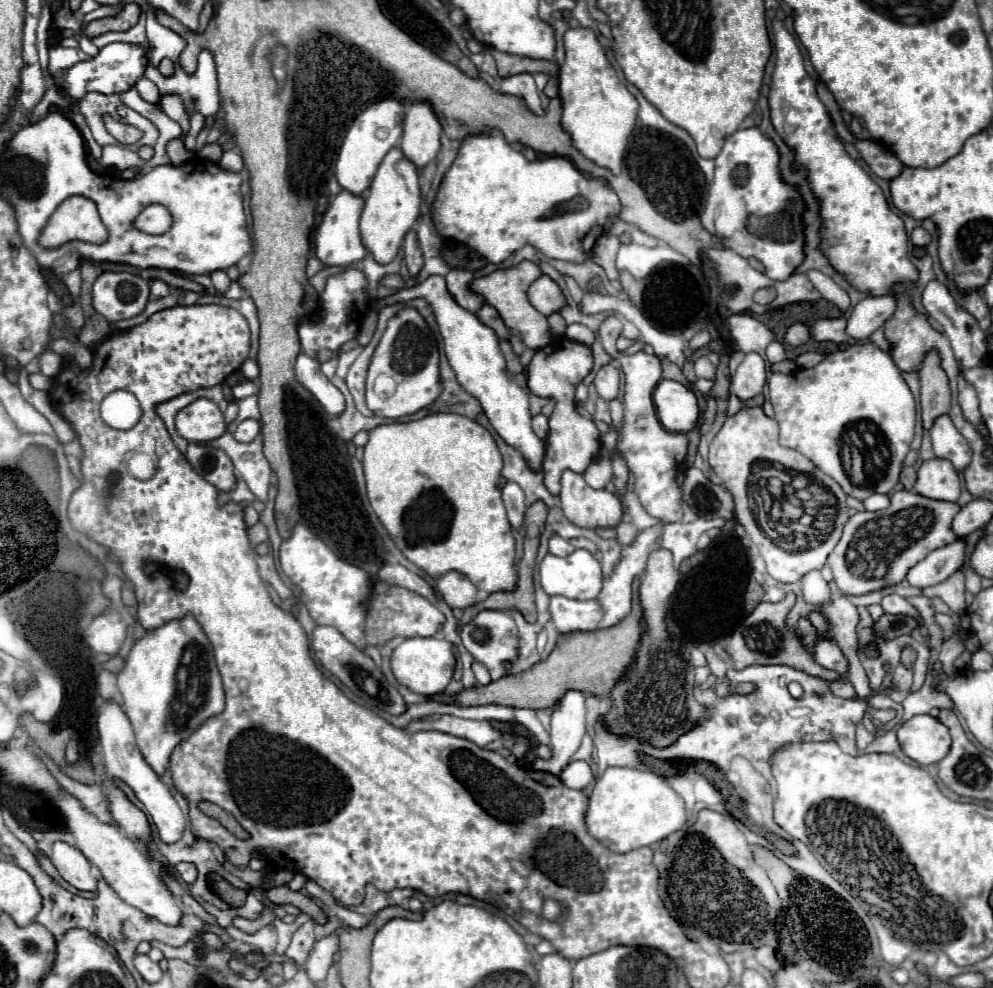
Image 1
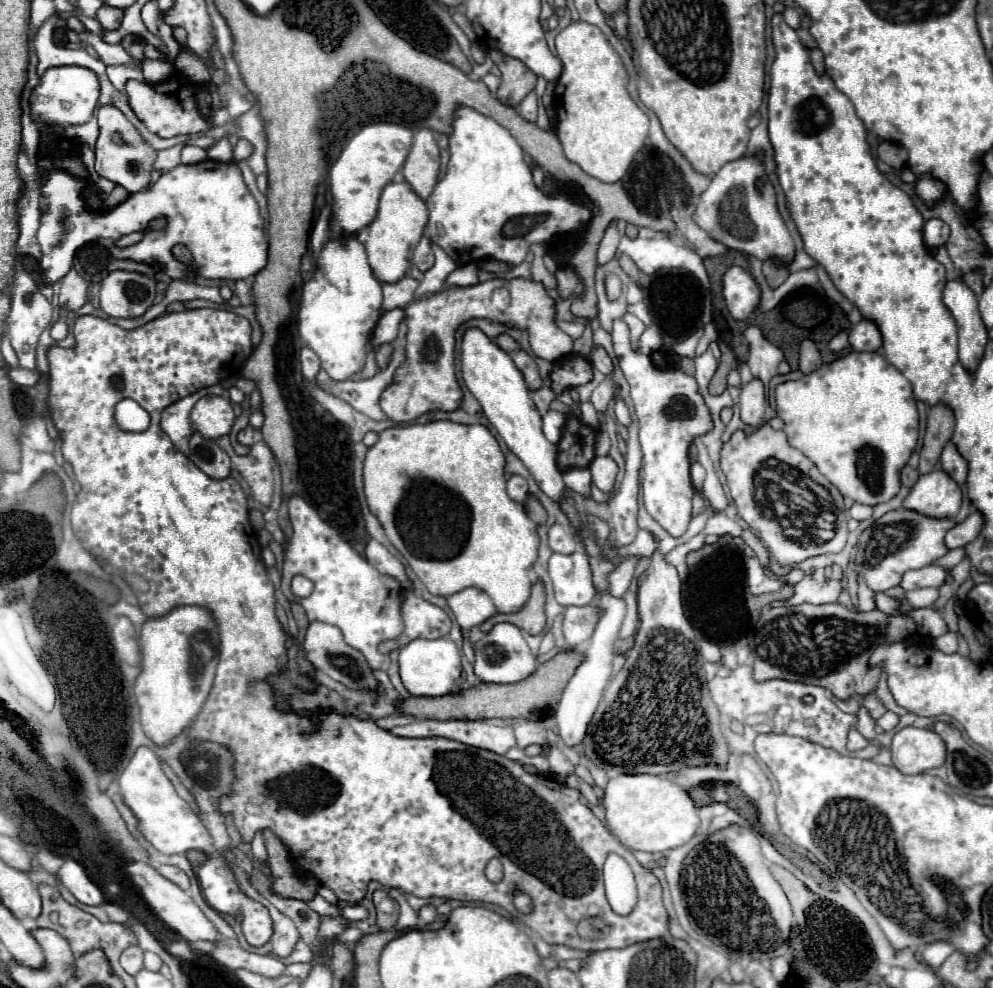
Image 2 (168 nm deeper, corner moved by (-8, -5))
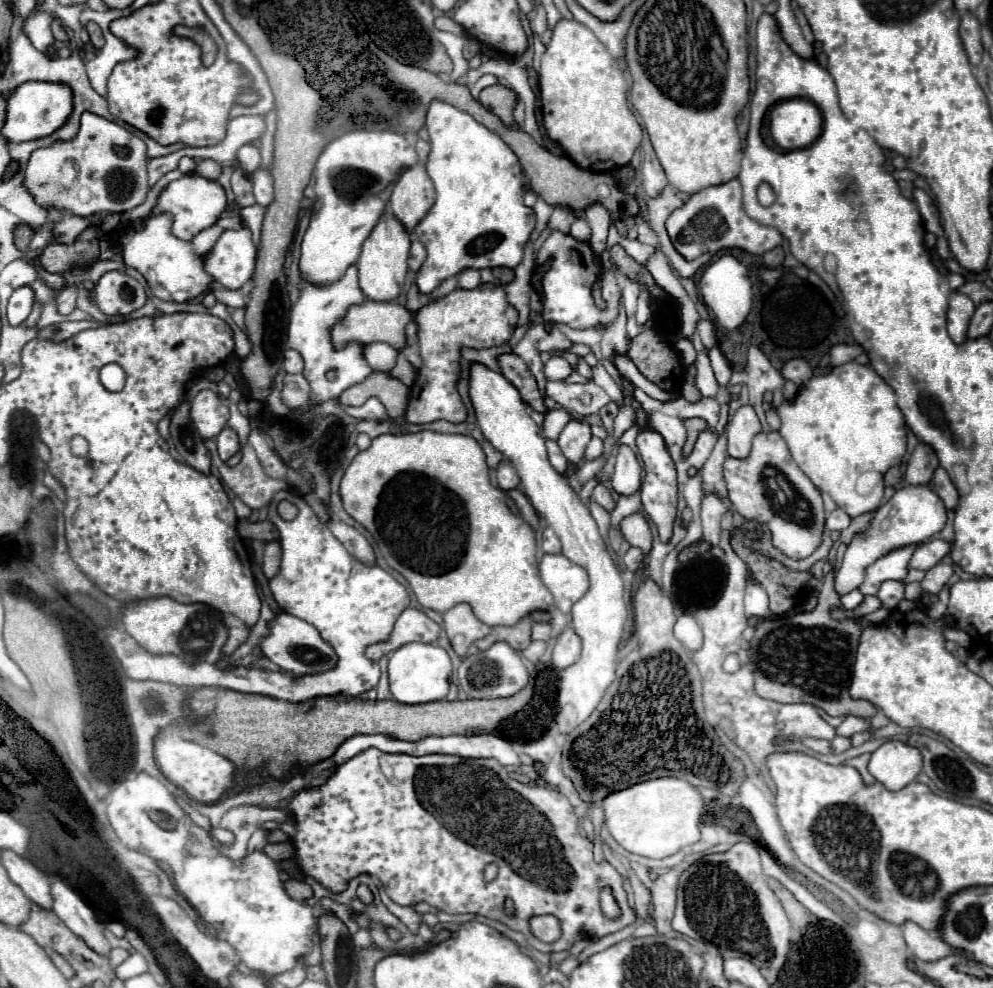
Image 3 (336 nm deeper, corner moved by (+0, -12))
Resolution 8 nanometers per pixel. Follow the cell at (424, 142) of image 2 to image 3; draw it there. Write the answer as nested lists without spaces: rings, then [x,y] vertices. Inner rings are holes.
[[[415,164],[405,168],[395,180],[389,208],[405,224],[405,228],[411,230],[433,206],[433,196],[433,182],[429,180],[425,166]]]

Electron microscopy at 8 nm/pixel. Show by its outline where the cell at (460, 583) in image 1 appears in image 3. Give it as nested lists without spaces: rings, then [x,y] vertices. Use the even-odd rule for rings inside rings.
[[[457,604],[443,614],[443,628],[457,656],[465,656],[467,648],[485,638],[491,632],[491,626],[483,624],[469,604]]]

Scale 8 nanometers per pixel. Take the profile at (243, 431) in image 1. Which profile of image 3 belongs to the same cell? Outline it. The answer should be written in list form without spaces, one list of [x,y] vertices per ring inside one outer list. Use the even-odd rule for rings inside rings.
[[[225,428],[225,430],[217,436],[217,448],[219,448],[221,460],[229,460],[229,458],[239,450],[237,432],[231,430],[231,428]]]

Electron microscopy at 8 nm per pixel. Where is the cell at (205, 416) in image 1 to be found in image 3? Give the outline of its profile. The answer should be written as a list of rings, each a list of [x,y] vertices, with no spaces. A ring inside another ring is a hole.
[[[201,390],[191,400],[191,420],[205,440],[215,438],[227,426],[229,408],[215,392]]]

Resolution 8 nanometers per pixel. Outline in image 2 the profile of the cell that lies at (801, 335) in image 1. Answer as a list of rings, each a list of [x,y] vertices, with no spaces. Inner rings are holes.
[[[805,339],[801,343],[801,353],[799,353],[799,369],[801,373],[813,373],[821,367],[821,355],[811,339]]]

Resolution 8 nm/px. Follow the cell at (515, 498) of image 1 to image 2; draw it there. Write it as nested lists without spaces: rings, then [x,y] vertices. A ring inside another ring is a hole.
[[[511,475],[507,479],[507,493],[513,501],[525,503],[525,499],[527,499],[527,481],[521,475]]]

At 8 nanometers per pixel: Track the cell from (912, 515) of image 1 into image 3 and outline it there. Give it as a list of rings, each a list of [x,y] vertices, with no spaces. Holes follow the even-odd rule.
[[[917,544],[895,548],[885,556],[881,556],[865,570],[865,582],[859,586],[859,590],[865,596],[869,596],[869,594],[877,594],[879,586],[885,580],[905,580],[909,572],[909,560],[915,550],[917,550]]]

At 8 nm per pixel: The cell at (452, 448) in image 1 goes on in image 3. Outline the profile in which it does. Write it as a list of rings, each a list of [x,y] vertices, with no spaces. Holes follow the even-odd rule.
[[[439,432],[388,433],[377,436],[373,440],[373,444],[367,450],[359,452],[353,458],[351,466],[345,470],[345,476],[341,480],[341,498],[343,498],[343,506],[345,506],[347,514],[353,516],[361,526],[365,526],[371,532],[371,536],[377,542],[383,558],[387,560],[387,564],[393,570],[397,570],[411,584],[411,588],[413,588],[413,592],[415,592],[415,596],[423,608],[445,612],[459,602],[467,602],[473,606],[475,616],[481,622],[485,622],[489,626],[501,626],[501,624],[511,626],[511,624],[517,624],[523,616],[531,614],[533,610],[547,610],[553,604],[553,596],[549,596],[549,590],[545,588],[545,584],[541,582],[539,572],[537,572],[535,532],[531,530],[531,526],[527,526],[519,518],[519,512],[517,512],[513,500],[489,482],[489,466],[485,460],[485,452],[473,436],[439,434]]]

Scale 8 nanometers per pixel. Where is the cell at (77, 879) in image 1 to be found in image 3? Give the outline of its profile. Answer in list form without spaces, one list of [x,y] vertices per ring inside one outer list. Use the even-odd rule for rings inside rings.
[[[63,880],[53,882],[51,898],[53,898],[55,914],[67,924],[69,930],[81,936],[95,952],[101,952],[101,954],[111,952],[109,942],[103,936],[103,928],[97,926],[95,912],[81,900],[81,896],[71,886],[67,886]]]

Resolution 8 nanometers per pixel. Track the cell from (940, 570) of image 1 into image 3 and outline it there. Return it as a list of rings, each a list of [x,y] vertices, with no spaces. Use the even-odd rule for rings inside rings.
[[[889,580],[885,584],[881,584],[879,594],[877,594],[883,602],[883,608],[893,610],[905,596],[905,582],[897,582],[897,580]]]

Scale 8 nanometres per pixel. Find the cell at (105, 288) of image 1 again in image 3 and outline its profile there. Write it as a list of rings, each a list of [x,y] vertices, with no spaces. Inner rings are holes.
[[[107,272],[93,292],[99,310],[107,316],[127,316],[147,300],[145,288],[125,272]]]

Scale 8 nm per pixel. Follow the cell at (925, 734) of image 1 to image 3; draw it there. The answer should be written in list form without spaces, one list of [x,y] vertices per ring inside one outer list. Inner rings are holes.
[[[901,740],[881,744],[869,760],[869,772],[889,790],[901,790],[923,770],[923,756],[915,746]]]

